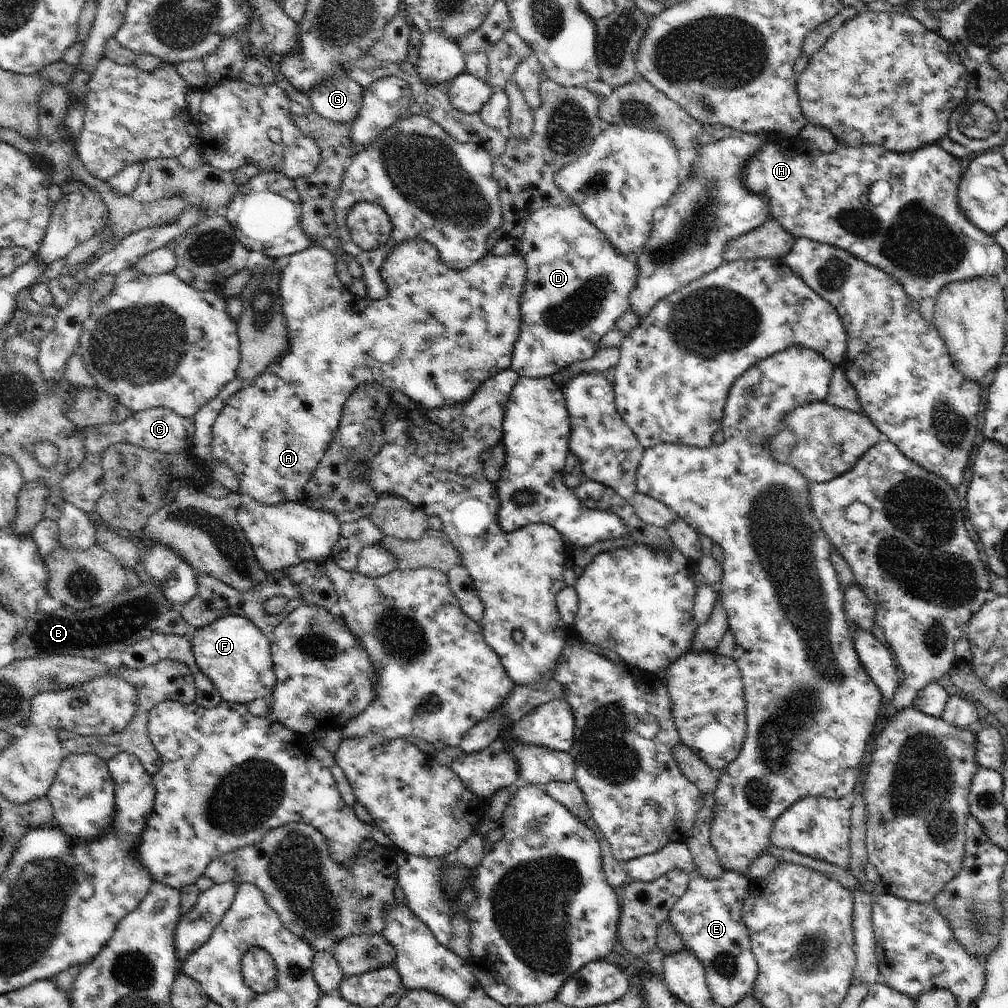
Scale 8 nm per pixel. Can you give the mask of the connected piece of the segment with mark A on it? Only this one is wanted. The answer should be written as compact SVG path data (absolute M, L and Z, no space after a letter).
M412 238L412 240L404 240L400 244L396 244L392 248L392 252L386 256L382 268L382 280L388 285L388 296L382 299L370 300L361 298L350 292L350 289L344 286L336 272L336 259L332 252L324 249L322 246L310 246L304 252L297 252L290 256L286 261L283 269L282 278L280 280L280 296L282 296L282 314L286 318L286 326L288 326L288 344L281 352L281 355L264 372L248 385L235 392L224 404L224 408L216 417L212 425L212 442L211 442L211 458L222 461L238 479L239 487L236 493L248 494L254 498L256 502L266 506L276 506L282 502L298 502L302 498L302 493L308 480L312 478L318 464L322 460L324 453L330 448L330 443L334 440L334 435L339 429L339 422L347 403L352 396L352 392L360 386L360 384L382 384L384 388L392 390L400 390L404 392L408 398L411 398L415 404L424 406L426 410L434 408L448 408L448 406L456 406L456 404L464 404L472 398L472 392L476 392L476 388L482 382L496 376L498 372L502 372L507 368L511 368L512 351L514 344L518 342L520 336L520 328L522 328L522 314L520 314L520 298L524 292L524 284L526 284L526 276L528 276L528 268L526 268L526 260L520 254L512 254L512 256L490 256L486 255L482 260L472 264L466 270L458 271L448 268L434 244L422 240L422 238Z

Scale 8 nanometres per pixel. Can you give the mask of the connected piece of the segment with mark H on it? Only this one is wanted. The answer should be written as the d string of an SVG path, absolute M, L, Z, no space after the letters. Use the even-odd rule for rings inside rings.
M799 138L793 139L780 139L779 142L769 141L766 142L766 146L762 146L754 156L750 156L748 164L746 164L746 169L742 170L742 182L744 182L745 190L748 190L748 194L757 194L760 196L768 196L768 207L763 209L768 214L770 214L769 220L776 220L786 232L789 232L797 238L808 238L808 240L815 240L816 242L821 242L822 244L831 244L832 246L837 246L838 248L846 250L858 258L858 260L864 260L868 264L878 266L880 270L890 274L896 282L902 284L904 292L907 296L910 296L912 300L919 303L920 300L924 298L935 298L936 294L939 294L940 290L952 282L962 282L962 280L974 280L974 278L990 278L990 276L998 276L1004 278L1004 272L1006 271L1006 254L1004 250L998 246L998 243L992 242L989 238L989 234L984 234L980 228L976 228L974 224L968 222L968 218L962 214L960 206L958 206L958 184L964 176L965 162L961 162L959 158L954 158L952 154L944 152L944 149L939 143L936 144L926 144L922 148L918 148L916 152L900 152L900 154L894 154L882 146L846 146L842 142L836 143L836 150L830 152L830 154L824 154L820 150L809 145ZM878 180L887 182L890 186L891 193L882 198L882 201L877 206L870 200L870 188L874 186Z

